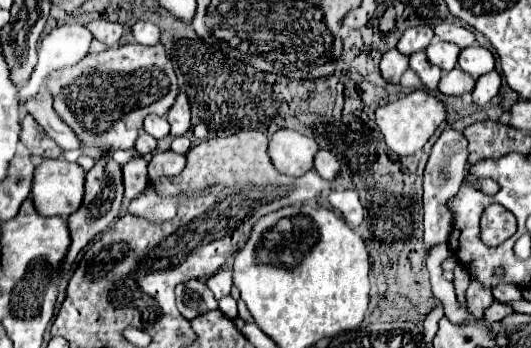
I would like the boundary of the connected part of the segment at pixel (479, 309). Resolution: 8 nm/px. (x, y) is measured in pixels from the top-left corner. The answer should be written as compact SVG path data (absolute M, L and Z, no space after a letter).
M471 279L469 283L469 289L465 291L465 299L467 299L467 311L475 319L483 319L483 311L495 301L493 295L485 291L485 287L481 287L481 283L477 283L475 279Z

